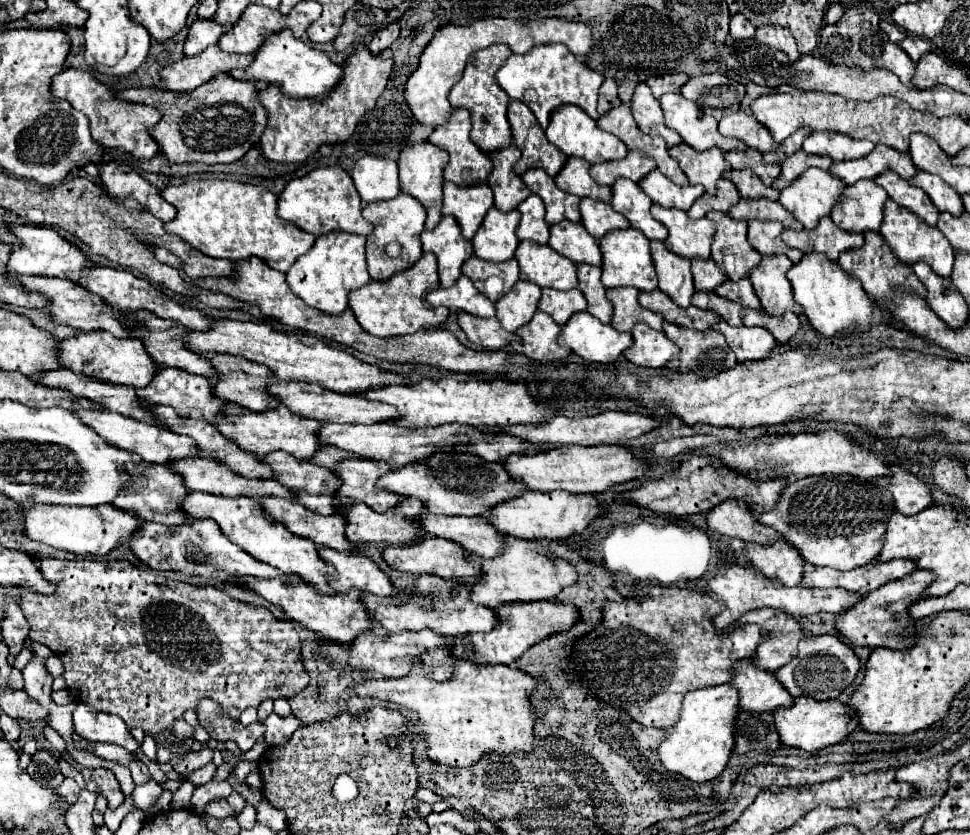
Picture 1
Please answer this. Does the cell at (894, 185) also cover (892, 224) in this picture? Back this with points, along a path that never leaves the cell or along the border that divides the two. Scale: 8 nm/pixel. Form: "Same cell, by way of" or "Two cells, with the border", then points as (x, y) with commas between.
Two cells, with the border (889, 199), (894, 200), (900, 206), (908, 208), (908, 210), (920, 216), (926, 224), (937, 226)

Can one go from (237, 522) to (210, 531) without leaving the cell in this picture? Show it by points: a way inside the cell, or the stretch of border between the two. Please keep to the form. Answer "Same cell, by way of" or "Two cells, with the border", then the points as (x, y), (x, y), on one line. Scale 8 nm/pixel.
Two cells, with the border (197, 519), (215, 520), (220, 525), (221, 531), (234, 544), (240, 546), (244, 552), (253, 556), (258, 562), (269, 564), (287, 573), (288, 576)

